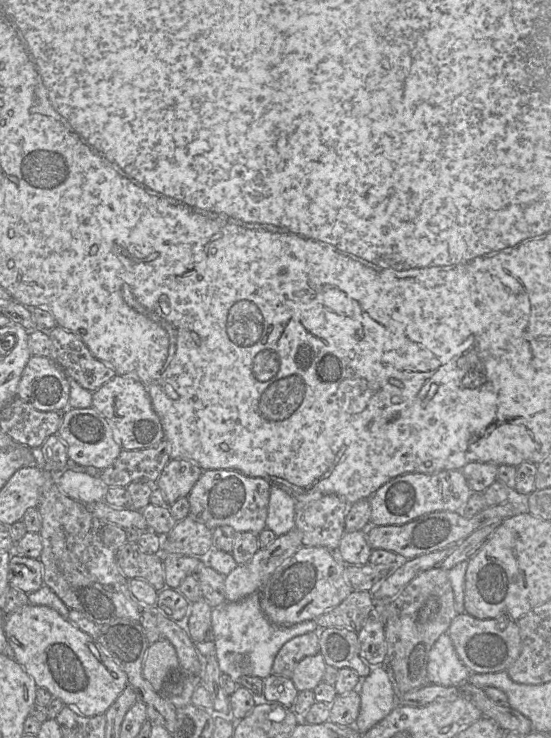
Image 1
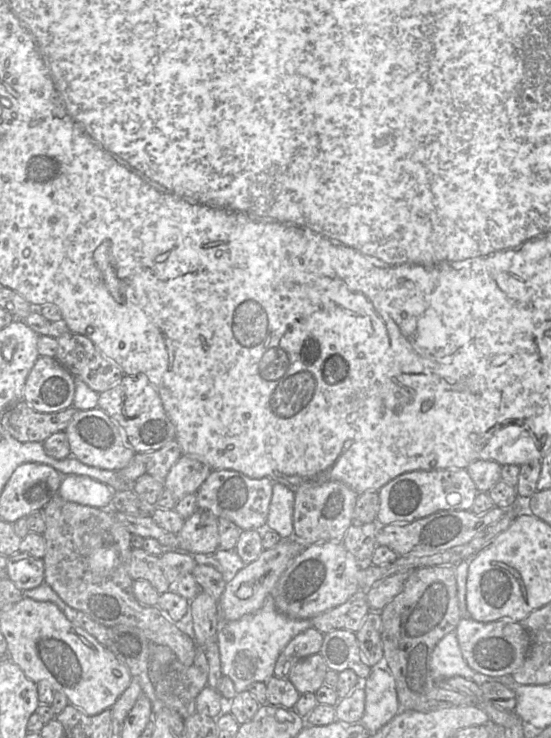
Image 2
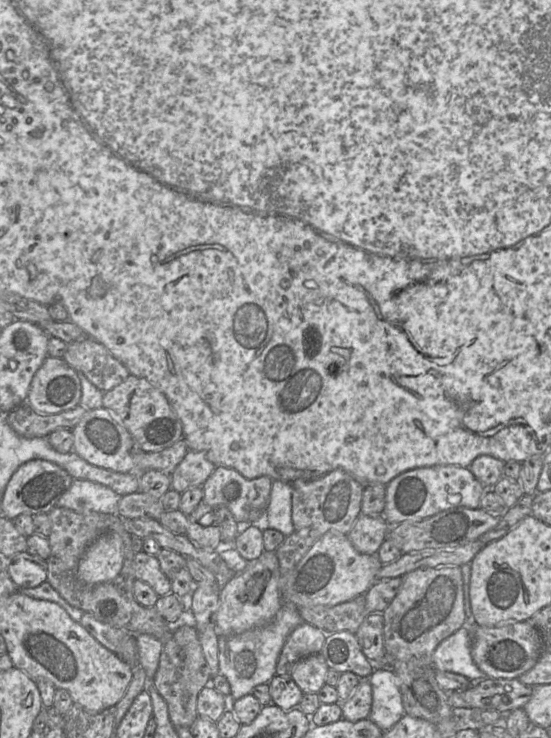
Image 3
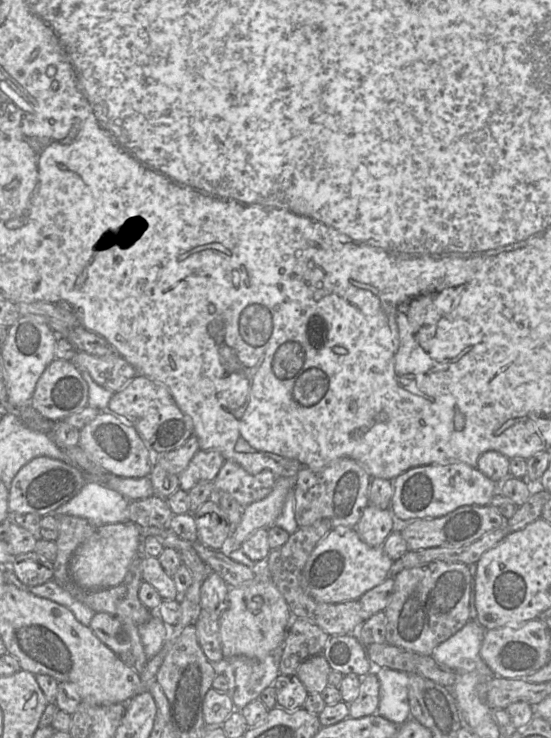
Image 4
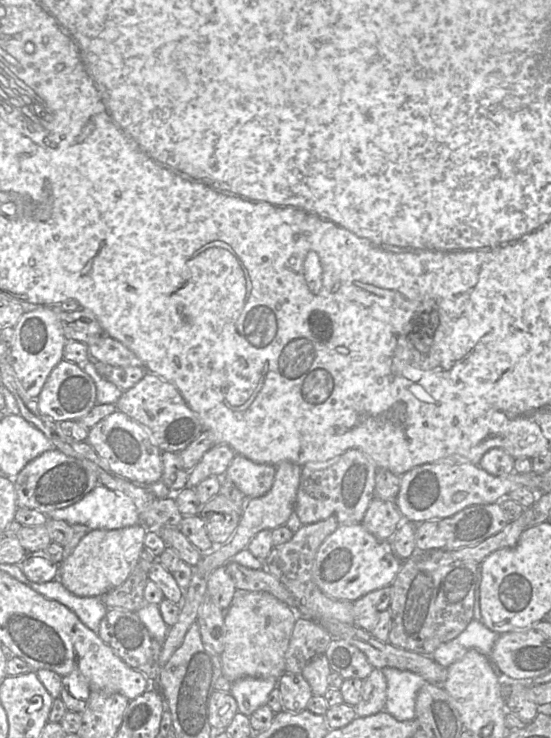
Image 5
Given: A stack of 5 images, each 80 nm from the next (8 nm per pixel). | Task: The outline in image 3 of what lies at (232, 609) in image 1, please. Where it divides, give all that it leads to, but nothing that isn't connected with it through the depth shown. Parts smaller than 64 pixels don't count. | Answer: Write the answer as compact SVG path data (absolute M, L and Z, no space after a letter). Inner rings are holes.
M283 601L280 610L267 624L233 636L219 635L219 674L229 681L230 695L234 700L252 693L252 689L259 684L268 684L276 675L277 661L288 636L305 622L297 608L293 603Z

